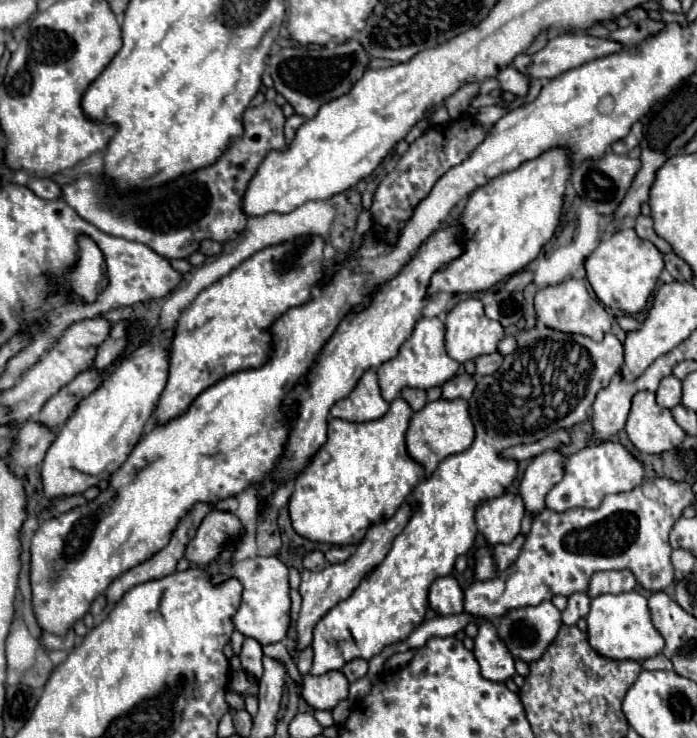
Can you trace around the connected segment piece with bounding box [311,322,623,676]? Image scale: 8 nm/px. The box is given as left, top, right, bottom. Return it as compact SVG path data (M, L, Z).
M537 322L537 326L533 328L519 330L515 340L519 344L515 354L505 356L501 368L495 374L477 378L475 392L469 400L469 414L475 426L475 440L471 448L467 448L461 454L445 458L429 480L417 484L417 488L411 494L413 516L409 518L403 532L393 540L393 548L387 552L385 560L369 576L361 580L359 588L347 600L339 602L315 626L313 632L315 660L311 668L313 676L331 670L341 670L353 658L371 660L379 650L377 640L381 642L385 640L387 646L395 644L399 640L405 640L409 632L413 632L415 624L421 624L429 606L427 592L431 582L435 578L449 576L455 568L457 556L469 552L475 544L475 508L485 500L505 494L505 490L517 478L519 462L503 458L501 450L517 444L531 444L549 436L559 428L571 430L577 424L587 422L597 392L609 384L613 374L623 364L623 344L611 332L605 334L601 342L595 342L587 336L565 334Z

